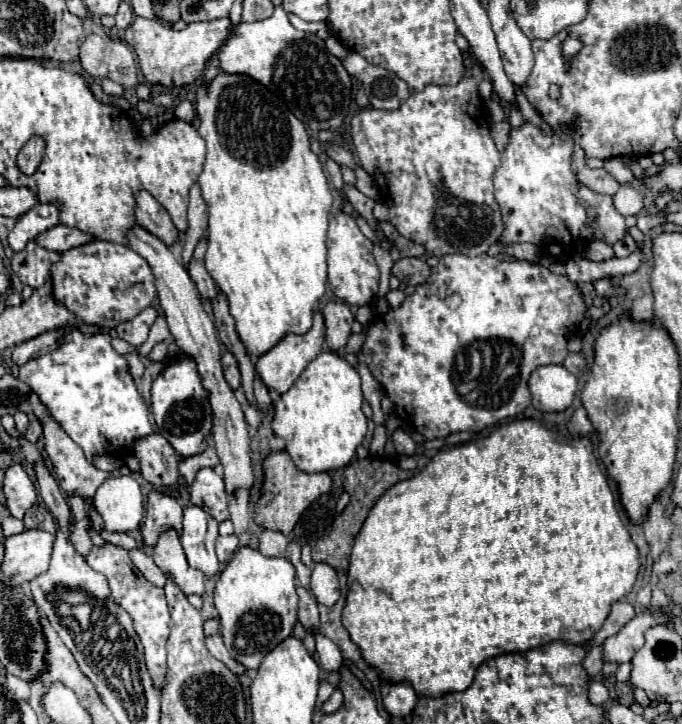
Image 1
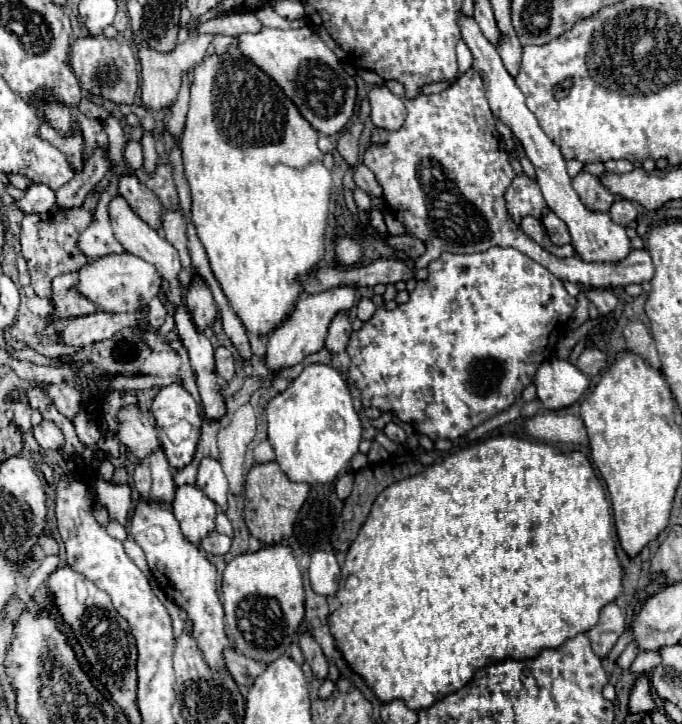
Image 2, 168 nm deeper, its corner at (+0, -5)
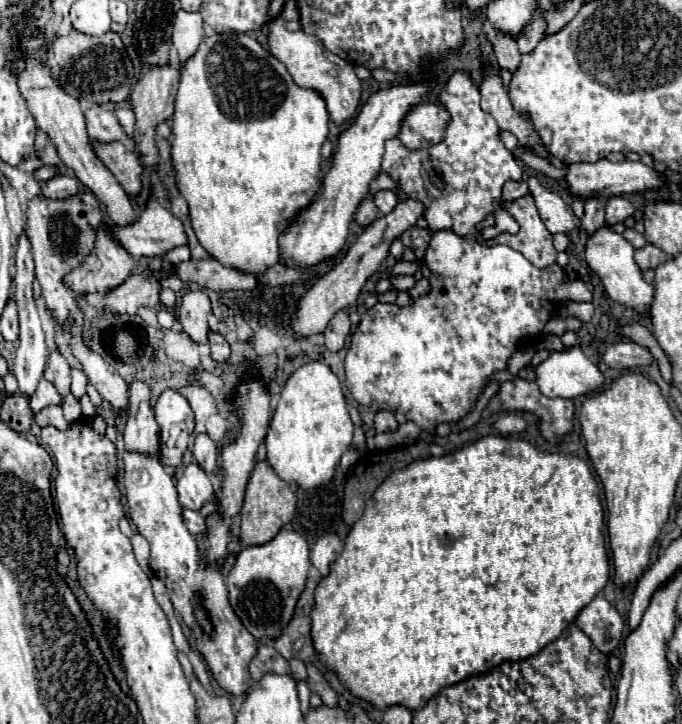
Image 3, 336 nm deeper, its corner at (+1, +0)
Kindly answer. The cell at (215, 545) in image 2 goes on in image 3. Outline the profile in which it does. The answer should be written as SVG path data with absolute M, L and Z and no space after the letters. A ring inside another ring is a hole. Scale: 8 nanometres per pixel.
M183 510L183 518L185 518L185 524L187 524L187 528L189 528L191 534L203 536L207 532L207 522L205 522L205 518L199 512Z

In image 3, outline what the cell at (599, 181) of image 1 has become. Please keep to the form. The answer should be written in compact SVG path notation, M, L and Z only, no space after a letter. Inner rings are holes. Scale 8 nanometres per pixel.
M599 198L585 200L585 216L581 218L581 228L587 234L593 234L605 224L605 204Z

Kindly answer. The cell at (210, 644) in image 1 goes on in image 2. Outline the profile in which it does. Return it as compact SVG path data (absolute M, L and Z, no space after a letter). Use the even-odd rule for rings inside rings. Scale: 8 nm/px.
M228 649L224 653L224 659L226 659L226 667L232 673L234 681L238 685L244 685L244 687L250 687L254 683L254 679L266 669L266 663L254 661L250 657L244 657L244 655L236 653L234 649Z

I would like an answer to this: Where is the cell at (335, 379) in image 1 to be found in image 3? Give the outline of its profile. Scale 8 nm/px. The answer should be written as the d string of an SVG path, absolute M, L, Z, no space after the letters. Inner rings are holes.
M309 362L289 376L279 396L265 436L267 462L281 480L311 490L333 478L335 466L353 442L353 422L349 418L341 382L327 364Z

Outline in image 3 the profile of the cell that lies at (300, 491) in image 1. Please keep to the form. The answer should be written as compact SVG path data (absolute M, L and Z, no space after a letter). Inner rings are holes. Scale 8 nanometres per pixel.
M257 462L245 490L241 540L245 544L267 544L285 524L291 522L295 506L297 506L297 494L291 490L291 486L283 482L267 462Z

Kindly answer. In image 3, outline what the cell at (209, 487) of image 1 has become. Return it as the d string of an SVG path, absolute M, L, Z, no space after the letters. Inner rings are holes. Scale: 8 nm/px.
M207 434L197 436L193 456L195 456L197 464L203 466L203 470L207 470L207 474L217 474L217 470L219 470L219 452L217 452L215 442Z

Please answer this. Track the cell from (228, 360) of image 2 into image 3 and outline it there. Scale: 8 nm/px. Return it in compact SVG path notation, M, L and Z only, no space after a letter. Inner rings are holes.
M211 332L211 334L209 334L209 344L211 344L211 358L213 358L215 362L225 362L225 360L229 358L231 350L229 350L227 340L225 340L221 334Z

